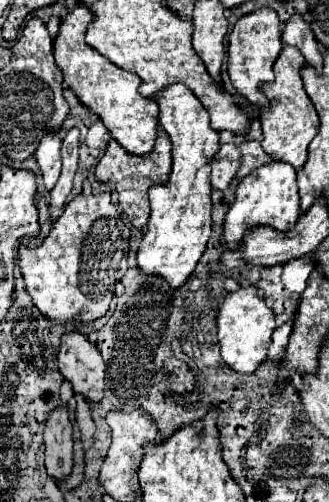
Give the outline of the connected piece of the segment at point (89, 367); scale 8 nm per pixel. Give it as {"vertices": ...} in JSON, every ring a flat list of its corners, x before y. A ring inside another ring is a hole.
{"vertices":[[71,332,61,338,61,350,57,354,59,372,71,382,73,392,85,396,89,402,103,398,105,364,99,350,79,332]]}

